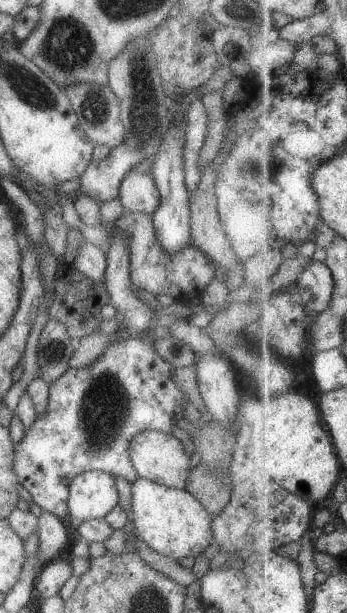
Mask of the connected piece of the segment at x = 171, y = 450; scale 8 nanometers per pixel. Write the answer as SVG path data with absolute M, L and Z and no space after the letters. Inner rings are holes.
M162 431L136 433L129 440L129 457L139 477L173 489L186 490L190 469L189 456L173 434L166 434Z

